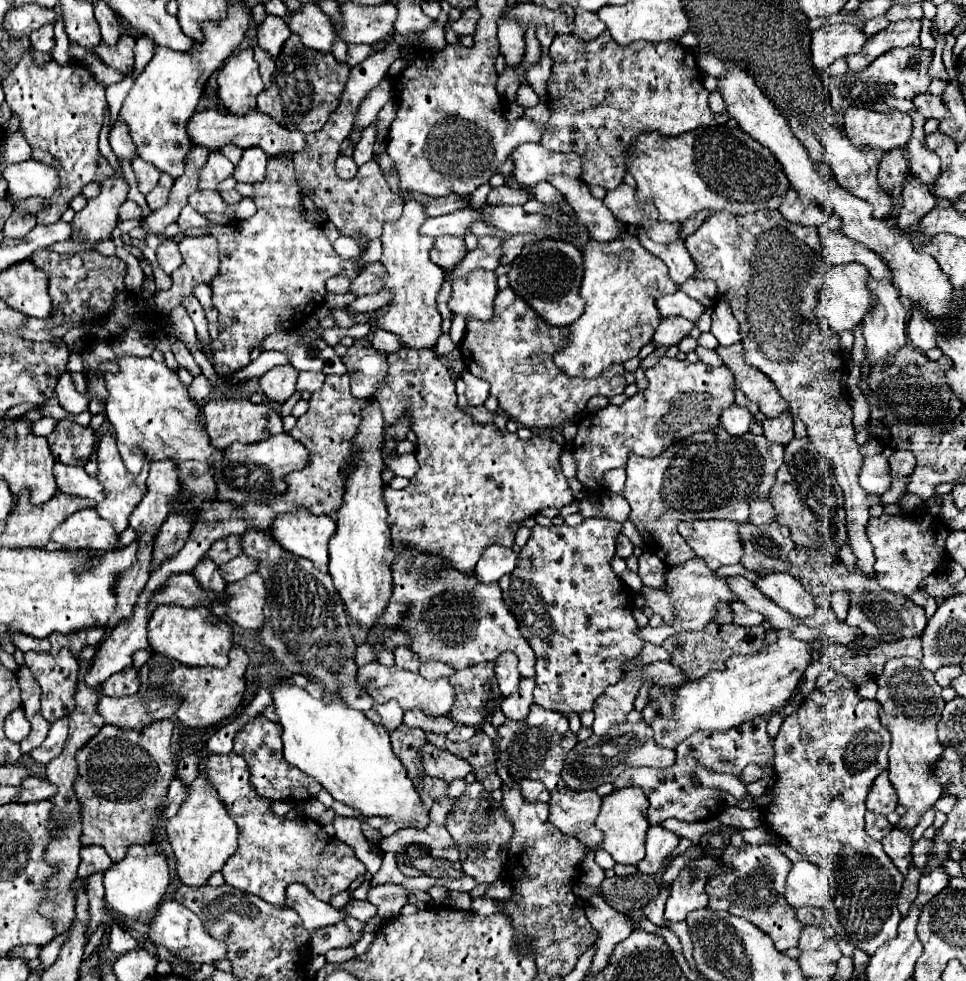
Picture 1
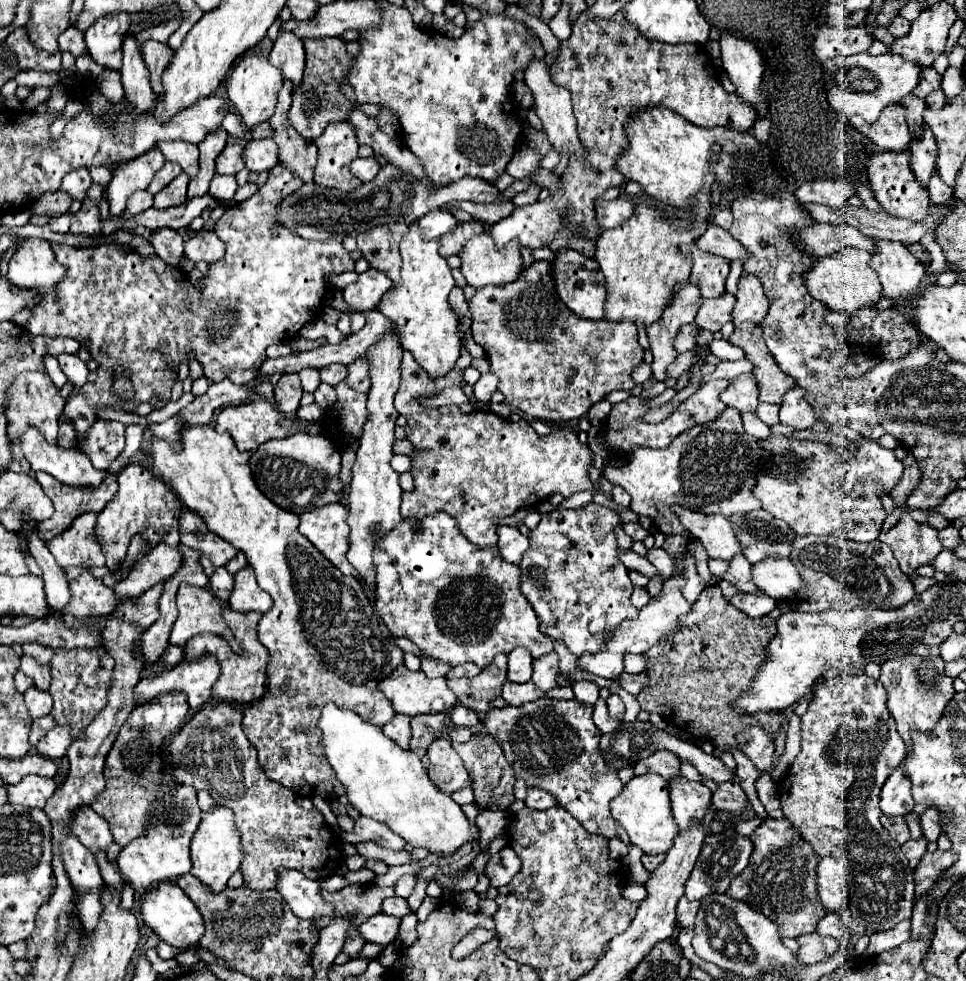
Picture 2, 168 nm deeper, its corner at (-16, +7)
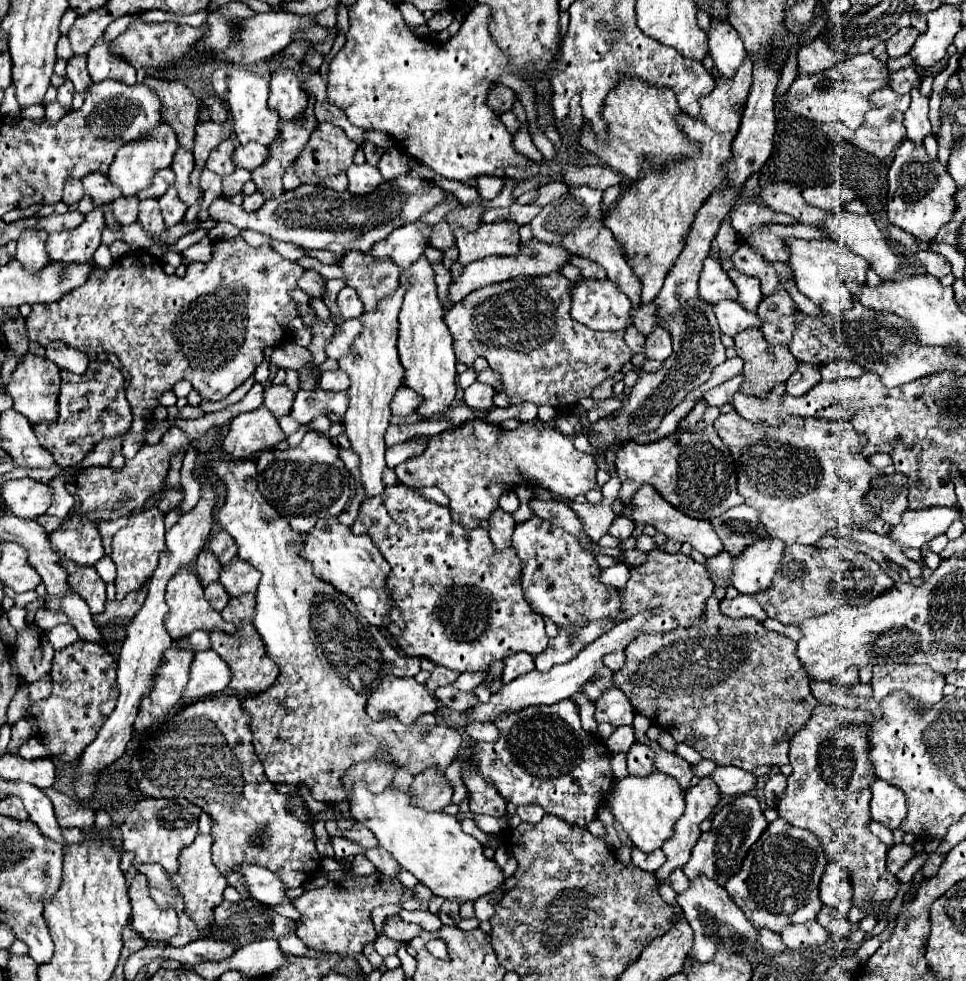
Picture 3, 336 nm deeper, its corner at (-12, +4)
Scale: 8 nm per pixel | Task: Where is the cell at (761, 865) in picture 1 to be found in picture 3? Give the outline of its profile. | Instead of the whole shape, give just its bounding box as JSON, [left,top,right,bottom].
[724,818,826,932]

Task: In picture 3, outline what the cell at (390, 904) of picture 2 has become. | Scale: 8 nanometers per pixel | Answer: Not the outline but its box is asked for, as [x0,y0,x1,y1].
[398,910,442,930]

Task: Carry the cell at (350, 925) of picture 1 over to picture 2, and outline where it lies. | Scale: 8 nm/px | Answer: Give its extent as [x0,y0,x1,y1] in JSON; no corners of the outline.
[360,913,400,945]

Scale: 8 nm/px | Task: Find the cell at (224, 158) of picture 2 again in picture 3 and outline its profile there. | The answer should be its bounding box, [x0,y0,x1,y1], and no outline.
[206,140,236,176]

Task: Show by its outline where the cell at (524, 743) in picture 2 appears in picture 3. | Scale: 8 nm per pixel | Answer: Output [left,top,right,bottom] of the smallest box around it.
[472,700,614,828]

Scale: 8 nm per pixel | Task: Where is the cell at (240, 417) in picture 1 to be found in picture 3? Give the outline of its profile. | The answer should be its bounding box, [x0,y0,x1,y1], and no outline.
[222,406,284,458]

